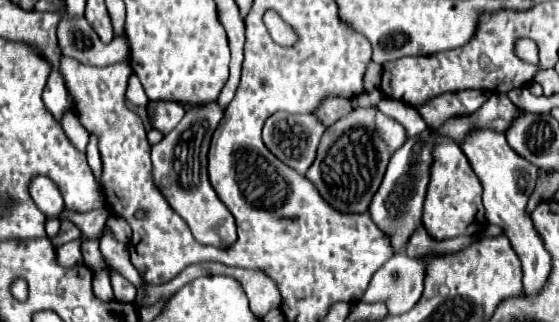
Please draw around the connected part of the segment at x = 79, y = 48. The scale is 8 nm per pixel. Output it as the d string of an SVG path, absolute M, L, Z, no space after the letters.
M61 16L57 24L57 38L61 54L75 58L81 64L103 68L109 64L129 62L129 44L125 36L117 36L113 42L103 44L85 18Z

